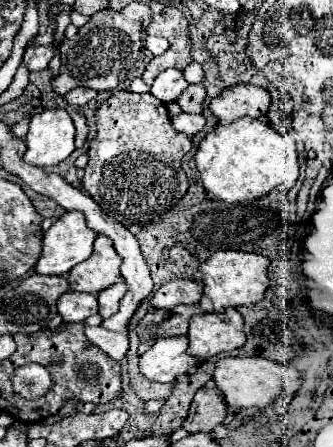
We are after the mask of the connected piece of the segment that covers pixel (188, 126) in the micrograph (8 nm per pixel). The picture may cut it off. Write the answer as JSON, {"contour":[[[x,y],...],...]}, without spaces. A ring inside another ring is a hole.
{"contour":[[[179,114],[173,118],[173,128],[177,132],[183,132],[187,134],[189,138],[193,138],[197,132],[201,132],[205,126],[205,116],[201,114]]]}

